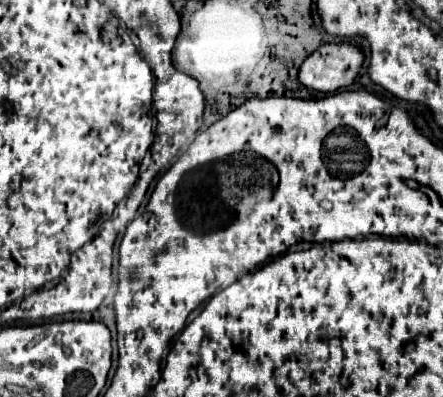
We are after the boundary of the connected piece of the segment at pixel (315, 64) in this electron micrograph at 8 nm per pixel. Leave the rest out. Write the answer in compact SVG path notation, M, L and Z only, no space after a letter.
M323 44L299 68L299 84L317 92L347 88L363 64L363 54L351 44Z

